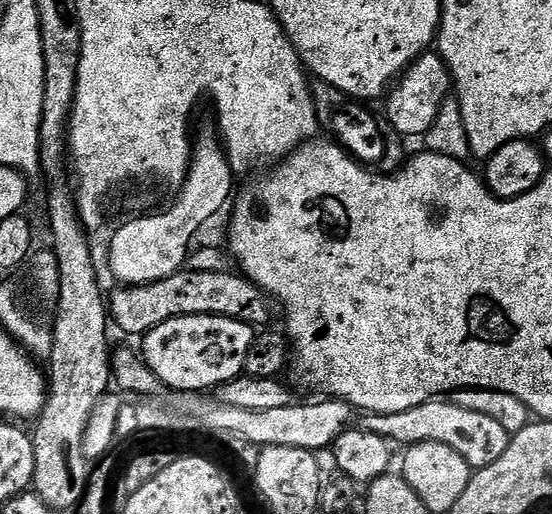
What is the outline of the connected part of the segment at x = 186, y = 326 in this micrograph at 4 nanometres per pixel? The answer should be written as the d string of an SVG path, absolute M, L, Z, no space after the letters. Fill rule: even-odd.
M179 316L154 326L142 338L142 355L150 370L173 392L207 393L207 388L219 389L220 385L236 380L242 375L246 353L254 335L253 325L221 316Z

